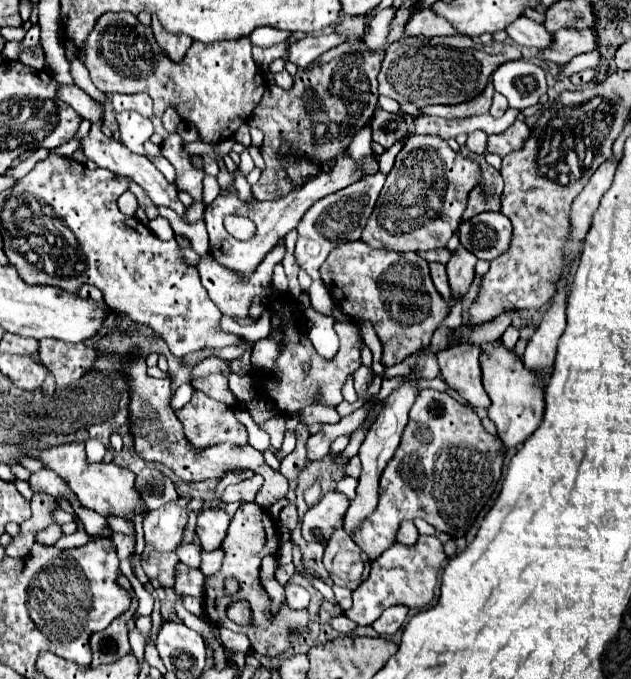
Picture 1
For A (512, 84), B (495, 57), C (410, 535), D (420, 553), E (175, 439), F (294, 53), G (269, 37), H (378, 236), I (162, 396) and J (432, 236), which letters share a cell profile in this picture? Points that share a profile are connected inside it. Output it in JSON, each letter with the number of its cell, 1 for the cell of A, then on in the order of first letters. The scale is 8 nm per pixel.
{"A":1,"B":2,"C":3,"D":4,"E":5,"F":6,"G":7,"H":8,"I":5,"J":8}

